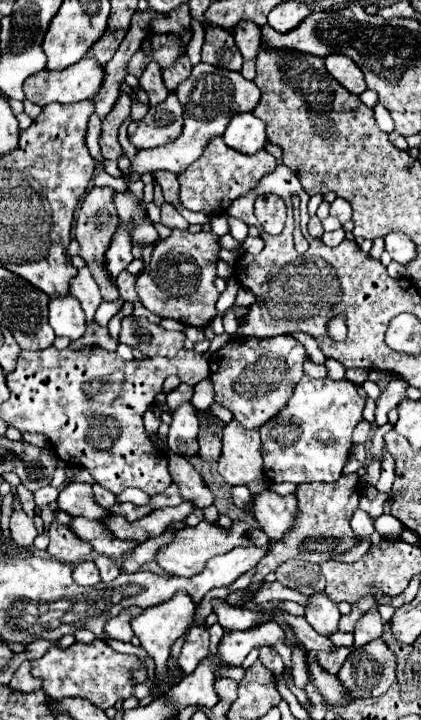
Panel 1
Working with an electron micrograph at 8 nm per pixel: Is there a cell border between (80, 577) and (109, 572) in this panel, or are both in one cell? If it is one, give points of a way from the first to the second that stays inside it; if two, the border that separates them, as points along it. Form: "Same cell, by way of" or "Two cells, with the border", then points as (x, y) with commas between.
Two cells, with the border (93, 557), (94, 563), (96, 564), (96, 567), (99, 569), (101, 582)

